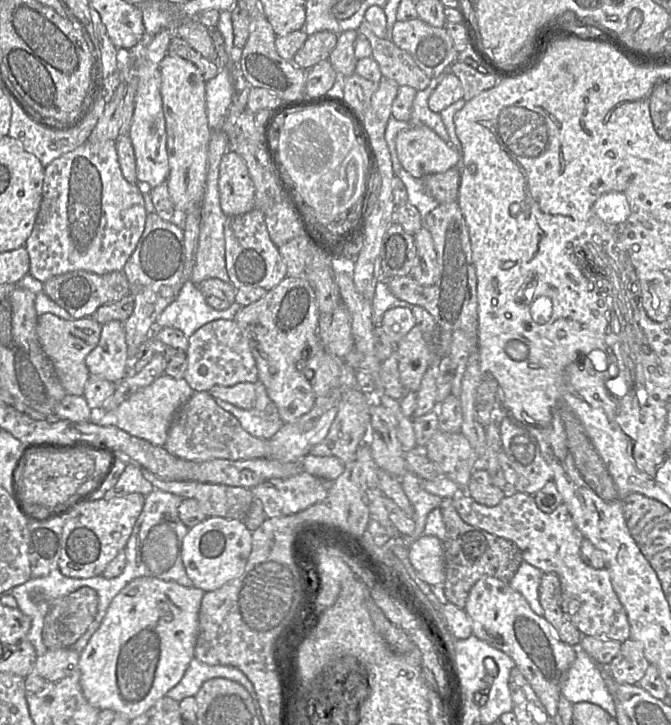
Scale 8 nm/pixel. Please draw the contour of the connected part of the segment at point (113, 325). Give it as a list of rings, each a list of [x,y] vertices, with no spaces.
[[[112,320],[103,324],[97,346],[86,356],[90,375],[119,383],[130,373],[130,359],[123,322]]]

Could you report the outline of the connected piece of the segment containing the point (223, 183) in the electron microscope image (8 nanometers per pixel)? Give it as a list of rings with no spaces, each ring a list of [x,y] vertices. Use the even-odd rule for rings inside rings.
[[[227,151],[220,162],[218,190],[220,206],[227,217],[246,214],[255,208],[255,186],[244,160]]]

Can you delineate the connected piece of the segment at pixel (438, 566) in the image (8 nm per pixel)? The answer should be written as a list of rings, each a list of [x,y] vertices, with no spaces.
[[[422,535],[411,542],[409,560],[420,579],[429,585],[444,584],[444,548],[437,537]]]

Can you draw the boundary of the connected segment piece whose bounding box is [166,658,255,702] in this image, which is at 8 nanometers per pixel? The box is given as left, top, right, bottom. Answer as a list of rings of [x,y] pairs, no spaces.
[[[197,658],[191,660],[182,679],[166,696],[177,702],[186,697],[195,697],[202,684],[212,678],[226,678],[237,682],[255,697],[253,685],[242,671],[233,666],[208,665]]]

